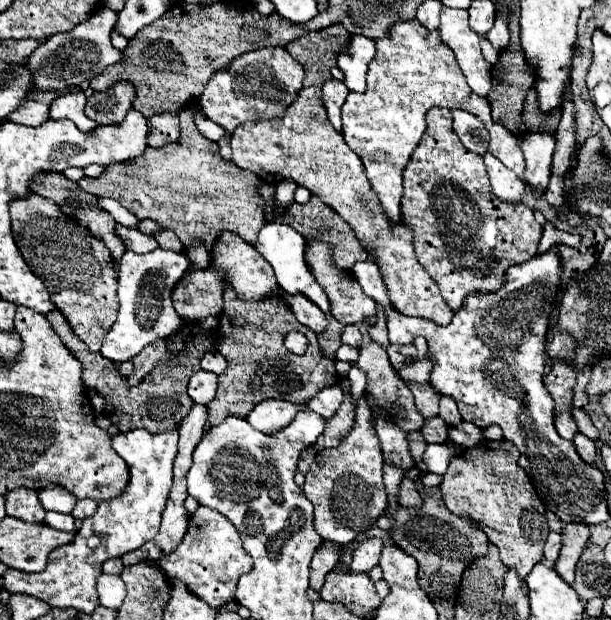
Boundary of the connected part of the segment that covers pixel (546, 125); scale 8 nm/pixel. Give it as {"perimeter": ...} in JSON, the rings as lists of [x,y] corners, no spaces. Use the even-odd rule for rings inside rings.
{"perimeter":[[[530,89],[524,103],[524,123],[528,131],[548,131],[554,133],[560,121],[562,109],[556,109],[556,113],[544,113],[538,105],[538,93],[536,89]]]}

